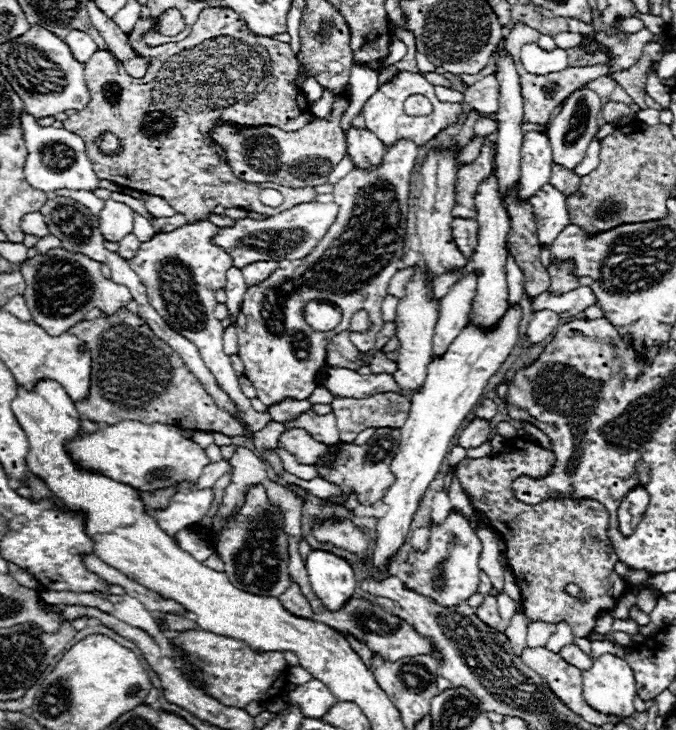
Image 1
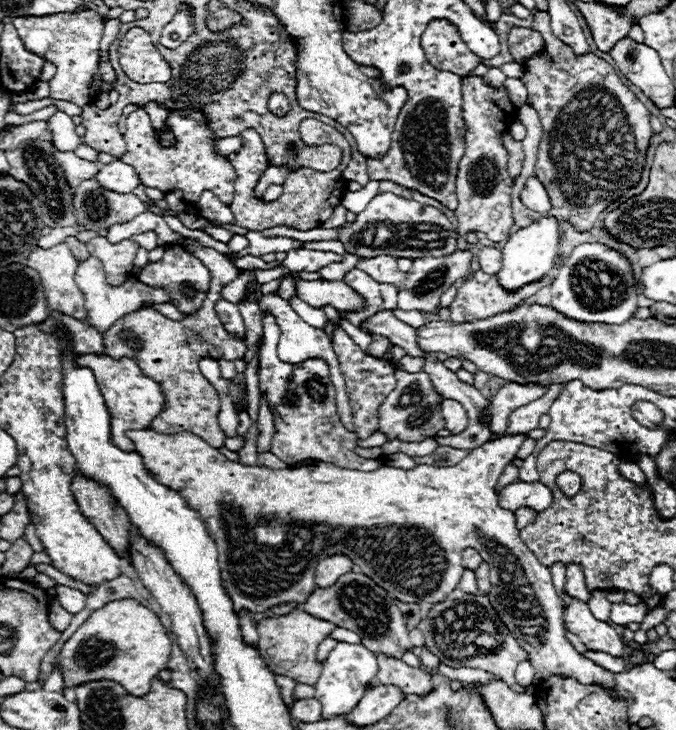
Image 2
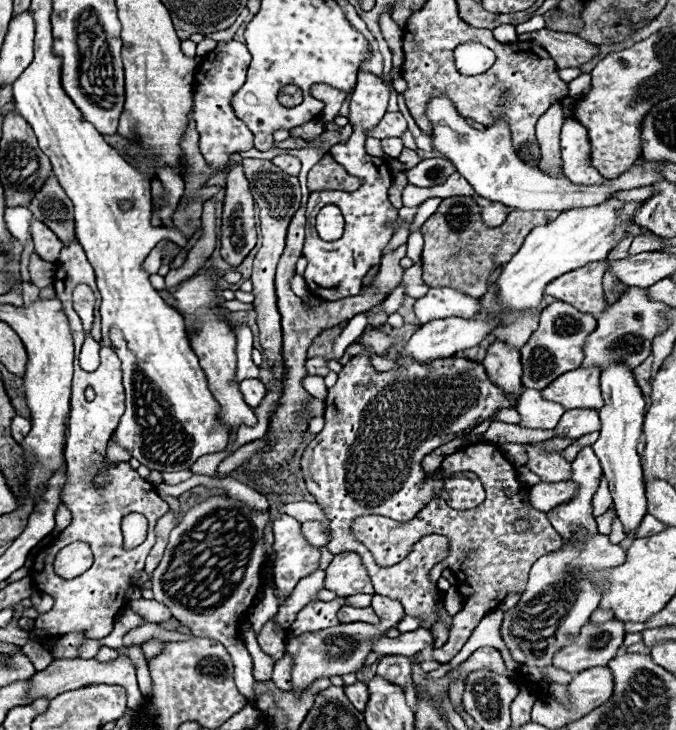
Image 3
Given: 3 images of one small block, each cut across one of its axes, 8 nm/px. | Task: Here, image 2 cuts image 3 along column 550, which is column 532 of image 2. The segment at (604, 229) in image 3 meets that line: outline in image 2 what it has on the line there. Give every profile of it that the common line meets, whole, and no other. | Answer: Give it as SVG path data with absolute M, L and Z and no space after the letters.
M542 216L540 220L532 222L530 226L516 230L514 234L510 234L508 242L502 248L504 266L496 278L502 282L502 286L506 290L516 290L528 282L534 282L536 278L544 278L544 274L552 272L552 266L556 262L558 240L560 240L558 218L554 218L554 216Z

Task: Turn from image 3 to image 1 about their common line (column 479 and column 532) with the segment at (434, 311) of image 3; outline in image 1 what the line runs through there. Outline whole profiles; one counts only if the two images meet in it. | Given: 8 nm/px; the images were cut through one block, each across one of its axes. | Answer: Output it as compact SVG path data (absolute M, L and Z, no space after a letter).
M580 286L576 290L570 290L566 294L554 296L550 292L542 292L540 296L532 298L532 310L552 310L560 318L572 318L578 312L584 312L588 306L596 302L596 296L588 286Z

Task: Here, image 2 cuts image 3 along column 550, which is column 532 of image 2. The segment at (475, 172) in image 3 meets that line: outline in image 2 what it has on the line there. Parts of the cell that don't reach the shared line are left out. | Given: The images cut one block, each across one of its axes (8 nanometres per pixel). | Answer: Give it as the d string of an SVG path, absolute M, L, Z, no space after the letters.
M530 178L526 184L524 184L524 190L520 194L522 198L522 204L534 212L540 212L540 214L546 214L550 212L552 204L550 204L550 198L548 198L548 192L546 188L540 184L538 178Z

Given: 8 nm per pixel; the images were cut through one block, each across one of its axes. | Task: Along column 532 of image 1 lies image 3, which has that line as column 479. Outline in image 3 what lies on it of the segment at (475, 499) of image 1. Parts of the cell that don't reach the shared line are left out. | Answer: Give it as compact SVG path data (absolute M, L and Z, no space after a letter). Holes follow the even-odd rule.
M482 442L462 448L446 456L446 460L437 471L442 476L450 476L458 471L474 472L478 474L486 490L486 500L472 510L454 510L442 504L440 498L434 498L432 502L426 504L426 508L418 512L416 518L412 518L410 522L402 522L402 540L420 540L420 536L426 534L442 534L448 536L452 542L450 556L430 570L430 580L434 583L437 583L443 570L452 570L458 578L458 588L464 598L462 610L454 614L448 642L440 650L434 650L432 654L434 660L446 664L462 650L476 624L490 610L494 610L506 596L514 592L522 594L530 566L540 556L560 550L562 536L552 528L544 512L538 512L536 508L530 506L530 486L516 478L518 472L512 468L508 460L504 460L504 456L494 444ZM522 518L532 522L532 526L524 532L516 532L514 522Z

